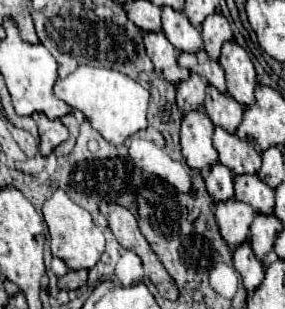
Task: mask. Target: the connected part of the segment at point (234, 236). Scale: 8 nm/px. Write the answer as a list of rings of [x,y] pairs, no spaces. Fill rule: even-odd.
[[[235,198],[217,202],[215,218],[219,224],[221,236],[229,246],[239,246],[249,238],[249,226],[253,216],[255,216],[255,210],[249,204],[239,202]]]

